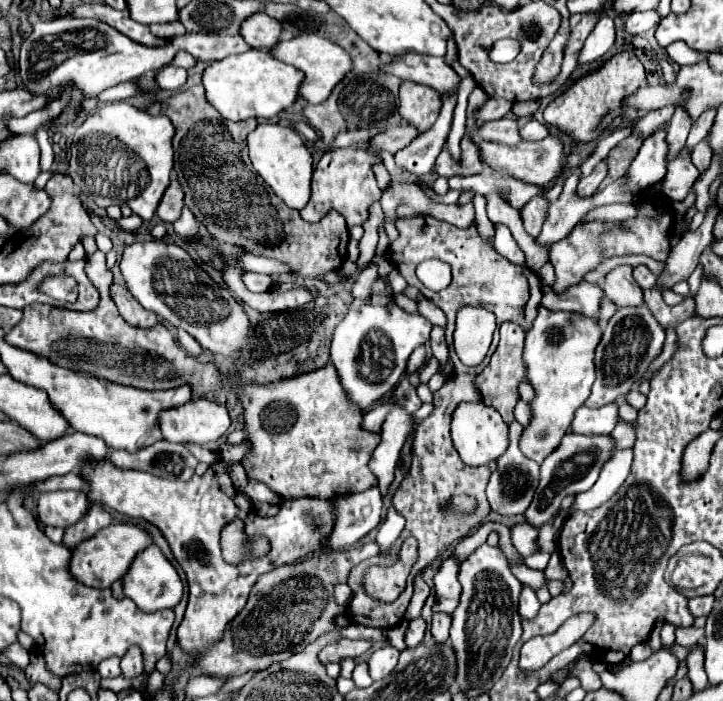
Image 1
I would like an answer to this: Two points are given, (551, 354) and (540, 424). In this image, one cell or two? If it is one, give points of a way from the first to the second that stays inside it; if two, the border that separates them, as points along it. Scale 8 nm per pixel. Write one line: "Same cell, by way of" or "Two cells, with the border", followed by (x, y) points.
Same cell, by way of (561, 377)

